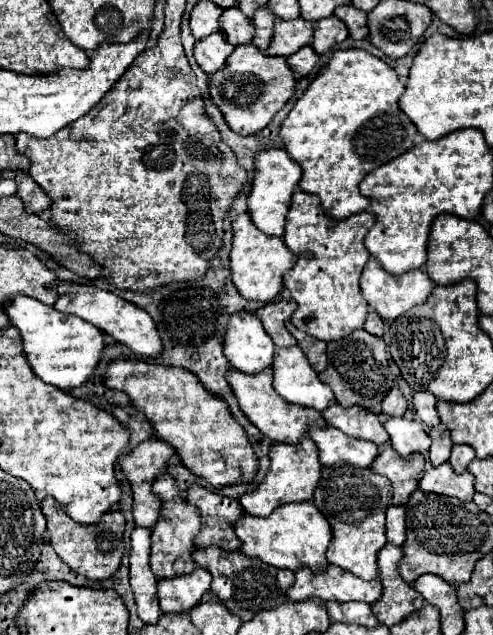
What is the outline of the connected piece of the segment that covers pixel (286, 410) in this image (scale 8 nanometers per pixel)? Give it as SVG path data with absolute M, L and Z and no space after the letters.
M265 368L265 372L259 372L259 374L245 374L239 370L231 370L229 372L229 384L231 384L231 388L239 400L243 414L249 418L249 422L255 424L267 438L271 438L275 442L279 440L283 444L299 444L299 440L309 434L311 426L323 426L321 420L311 420L309 408L289 404L287 400L283 400L275 392L271 368Z

